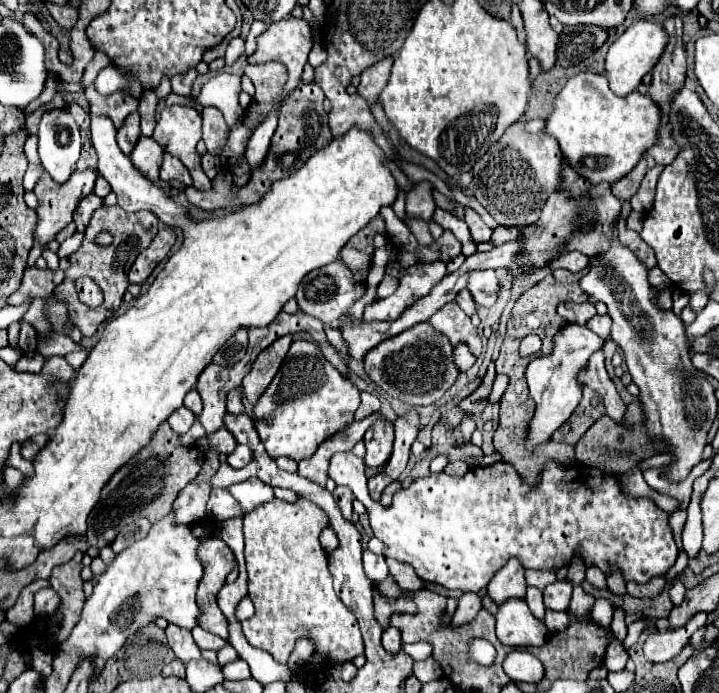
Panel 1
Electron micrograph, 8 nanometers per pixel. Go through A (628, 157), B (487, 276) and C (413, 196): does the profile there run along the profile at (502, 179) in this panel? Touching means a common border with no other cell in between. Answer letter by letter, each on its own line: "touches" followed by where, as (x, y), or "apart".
A: touches (557, 143)
B: apart
C: apart

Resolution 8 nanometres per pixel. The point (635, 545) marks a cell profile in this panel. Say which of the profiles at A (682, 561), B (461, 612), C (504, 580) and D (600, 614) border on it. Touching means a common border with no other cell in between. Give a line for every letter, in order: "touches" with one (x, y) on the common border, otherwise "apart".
A: touches (674, 562)
B: touches (470, 591)
C: touches (503, 566)
D: apart

